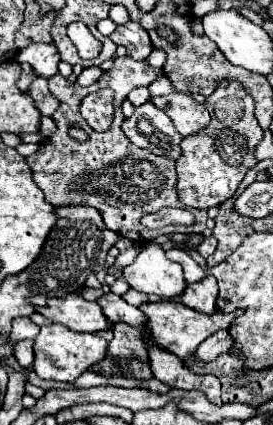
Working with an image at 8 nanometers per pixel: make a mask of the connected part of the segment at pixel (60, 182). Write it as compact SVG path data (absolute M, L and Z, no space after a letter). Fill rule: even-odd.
M115 57L111 61L105 61L101 65L103 75L89 87L81 87L77 83L69 83L61 73L49 77L49 89L51 93L61 99L59 109L51 115L57 133L53 133L49 139L41 141L39 151L29 155L25 161L29 169L33 171L33 181L37 187L45 193L45 201L53 207L61 205L89 205L95 207L107 229L119 233L125 239L131 239L133 243L147 243L163 233L183 231L183 233L203 233L207 223L207 211L189 209L195 215L195 223L191 227L165 227L165 229L147 229L139 221L145 213L155 213L161 207L181 207L177 199L177 173L175 173L175 161L169 157L157 157L149 153L147 149L135 147L125 133L121 131L123 113L121 103L127 99L129 91L135 87L147 87L153 79L159 77L155 69L151 69L147 63L133 61L131 57ZM103 87L111 87L115 91L115 117L111 123L111 129L105 133L97 133L89 129L87 121L79 113L79 103L83 101L83 95L89 95L93 91L99 91ZM69 125L81 125L89 133L89 141L79 145L73 139L69 139ZM151 195L157 195L151 199Z

